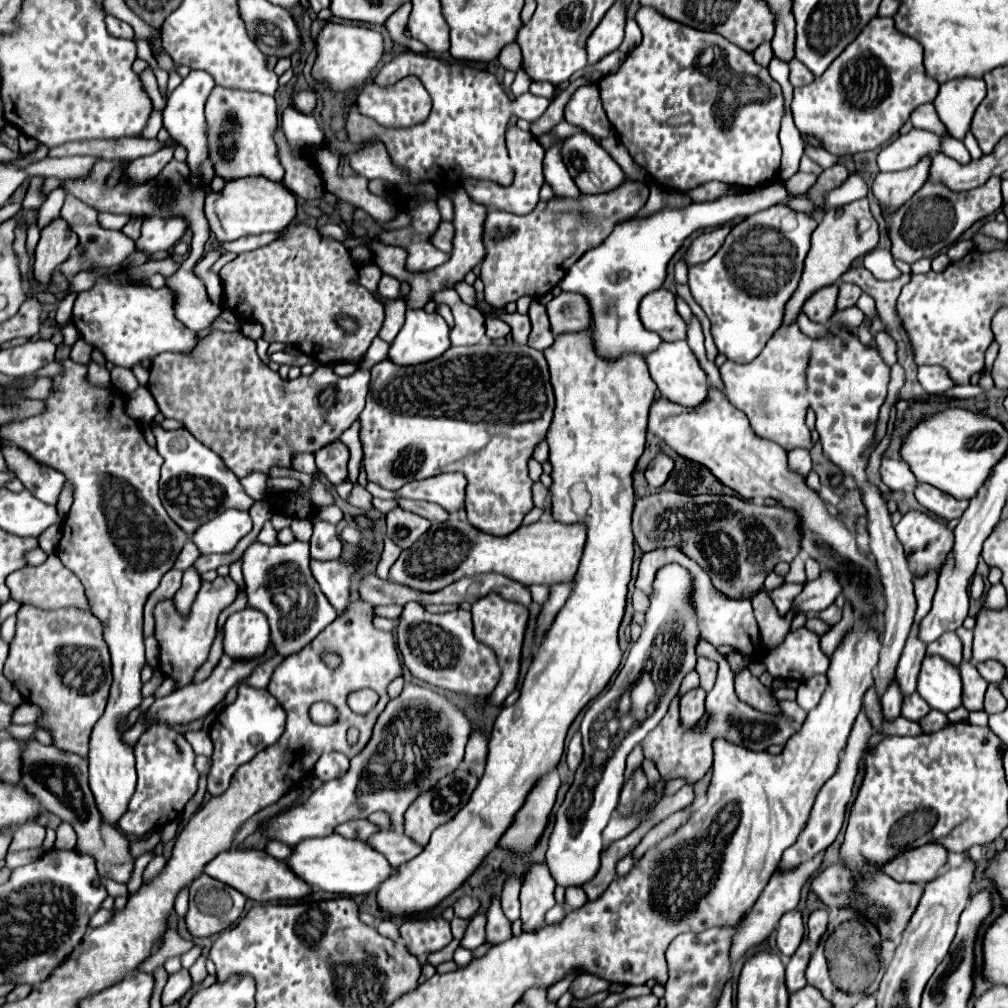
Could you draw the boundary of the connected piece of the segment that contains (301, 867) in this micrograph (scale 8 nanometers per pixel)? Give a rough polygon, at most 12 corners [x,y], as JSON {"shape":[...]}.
{"shape":[[362,840],[292,846],[286,866],[312,888],[368,894],[394,872]]}

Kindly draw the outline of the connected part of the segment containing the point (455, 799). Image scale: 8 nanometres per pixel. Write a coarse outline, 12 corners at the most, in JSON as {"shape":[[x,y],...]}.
{"shape":[[464,766],[406,810],[406,836],[430,834],[466,804],[478,778]]}

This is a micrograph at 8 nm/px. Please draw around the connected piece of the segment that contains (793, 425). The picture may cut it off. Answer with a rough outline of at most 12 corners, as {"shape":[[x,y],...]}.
{"shape":[[844,326],[808,338],[778,328],[720,380],[758,438],[814,446],[806,370]]}

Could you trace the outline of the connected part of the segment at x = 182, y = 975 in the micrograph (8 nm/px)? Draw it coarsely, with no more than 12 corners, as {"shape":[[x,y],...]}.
{"shape":[[188,970],[170,974],[162,1006],[174,1004],[190,986]]}

